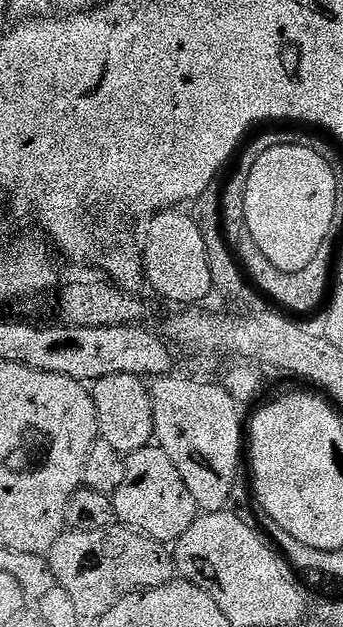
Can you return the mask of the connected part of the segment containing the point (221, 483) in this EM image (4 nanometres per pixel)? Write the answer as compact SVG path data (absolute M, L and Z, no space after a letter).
M158 377L152 383L152 398L154 400L154 433L156 436L157 446L164 448L172 457L172 461L176 465L176 469L180 469L180 477L184 477L184 485L188 485L188 489L192 493L192 497L198 502L199 508L202 509L222 509L227 506L226 503L230 499L230 494L234 491L234 486L238 483L238 466L244 463L244 419L242 423L242 415L238 400L230 396L229 391L225 387L214 383L197 383L194 379L170 379L171 377Z

